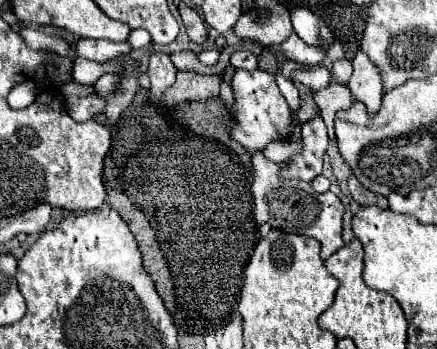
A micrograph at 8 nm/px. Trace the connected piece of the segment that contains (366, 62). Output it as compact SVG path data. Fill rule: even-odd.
M362 51L356 53L352 65L354 65L354 73L352 79L348 81L348 89L356 101L364 103L368 115L374 117L380 111L380 103L382 103L380 73Z

